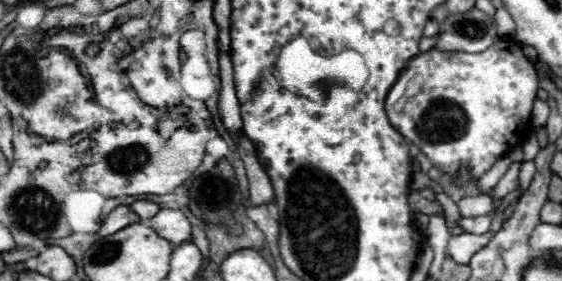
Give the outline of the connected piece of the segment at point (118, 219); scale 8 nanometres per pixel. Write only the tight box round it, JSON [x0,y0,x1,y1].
[99,206,141,238]

